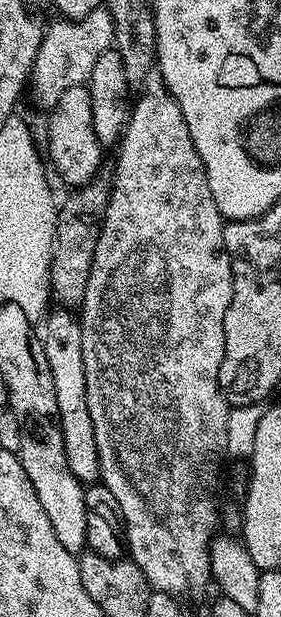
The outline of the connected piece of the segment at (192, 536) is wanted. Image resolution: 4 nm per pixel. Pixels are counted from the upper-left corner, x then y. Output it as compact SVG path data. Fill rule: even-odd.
M150 75L144 80L142 88L139 90L140 98L135 98L128 114L128 126L124 128L124 133L118 142L120 154L116 157L116 174L110 177L110 192L108 194L108 206L104 212L104 221L100 224L100 234L98 235L98 247L94 247L94 263L90 267L90 279L86 283L86 295L84 303L78 310L80 326L82 327L82 363L86 363L86 401L90 403L90 419L94 423L94 439L98 443L98 459L100 460L100 481L106 487L110 487L110 492L114 494L114 499L118 499L118 507L122 507L122 515L126 523L126 535L128 536L127 556L146 575L149 585L157 593L168 593L177 599L184 597L196 597L212 581L212 568L210 567L210 549L212 539L217 536L216 529L216 504L220 501L220 468L226 462L228 444L226 443L226 419L228 418L229 404L224 393L220 389L218 371L222 367L224 358L224 320L226 311L232 302L232 259L233 254L226 247L224 242L224 227L226 219L218 211L218 203L214 203L214 195L210 195L210 183L206 175L206 167L194 147L194 139L190 139L190 127L186 127L186 119L178 107L178 103L170 95L168 88L164 86L164 80L159 75Z

